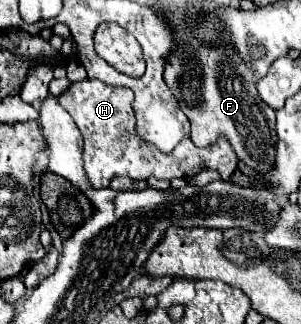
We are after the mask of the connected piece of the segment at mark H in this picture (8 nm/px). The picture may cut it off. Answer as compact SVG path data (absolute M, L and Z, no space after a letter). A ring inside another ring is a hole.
M83 79L71 83L69 89L59 97L59 103L69 111L83 135L83 169L93 189L109 187L113 177L189 179L203 169L217 169L221 177L227 181L231 173L237 169L239 159L225 137L219 137L219 141L215 141L209 147L195 147L189 137L183 137L181 143L169 155L159 151L153 143L145 143L135 129L133 91L129 87L111 87L97 79Z

